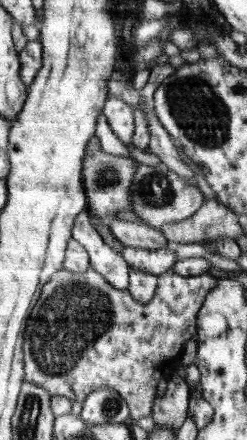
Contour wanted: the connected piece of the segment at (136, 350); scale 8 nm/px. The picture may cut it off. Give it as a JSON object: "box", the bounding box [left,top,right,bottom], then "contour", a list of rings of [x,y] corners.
{"box":[25,267,218,422],"contour":[[[91,267],[88,268],[84,274],[74,274],[62,269],[61,271],[58,271],[57,274],[53,275],[50,282],[46,283],[46,286],[42,287],[42,295],[38,300],[38,307],[34,306],[33,313],[30,314],[30,327],[26,326],[25,381],[33,383],[38,387],[44,387],[51,397],[64,396],[68,397],[72,402],[76,401],[76,403],[83,403],[93,391],[112,387],[114,391],[118,391],[122,396],[122,399],[126,399],[126,403],[129,405],[129,415],[132,422],[149,417],[152,404],[156,397],[158,382],[160,379],[164,378],[168,380],[174,371],[177,371],[177,368],[181,365],[184,344],[197,335],[197,315],[200,313],[201,307],[205,303],[206,295],[218,285],[218,280],[208,274],[182,276],[176,274],[171,269],[166,274],[157,277],[157,287],[154,295],[152,295],[152,299],[147,303],[138,303],[138,301],[130,295],[128,290],[124,289],[124,291],[120,291],[120,289],[113,287],[113,285],[110,285],[110,283],[106,281],[104,276],[93,271]]]}

